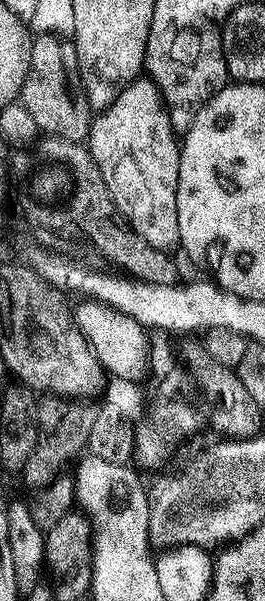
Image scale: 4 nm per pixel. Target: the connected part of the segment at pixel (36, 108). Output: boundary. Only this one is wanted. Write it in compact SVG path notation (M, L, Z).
M34 35L32 37L30 46L29 46L29 66L25 70L25 81L23 82L21 86L21 95L19 97L19 103L21 103L22 106L25 107L27 110L27 114L31 114L31 118L35 118L35 126L37 127L38 133L44 134L46 137L49 138L60 138L63 140L75 140L78 142L85 142L88 141L89 138L89 125L91 123L90 117L87 115L84 116L83 113L80 112L79 109L77 109L77 104L75 101L73 101L73 96L71 93L69 93L69 76L71 80L71 72L69 69L69 72L67 69L65 69L65 52L63 49L61 49L62 42L56 35Z

